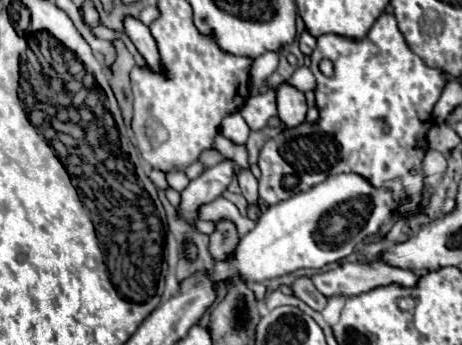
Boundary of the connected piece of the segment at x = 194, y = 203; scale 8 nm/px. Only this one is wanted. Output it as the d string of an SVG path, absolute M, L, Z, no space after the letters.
M223 160L219 166L205 170L199 178L191 180L189 186L181 192L181 202L177 206L177 216L187 222L189 226L193 226L199 218L199 208L203 204L213 202L215 198L219 198L225 188L229 186L233 174L235 162L231 160Z

